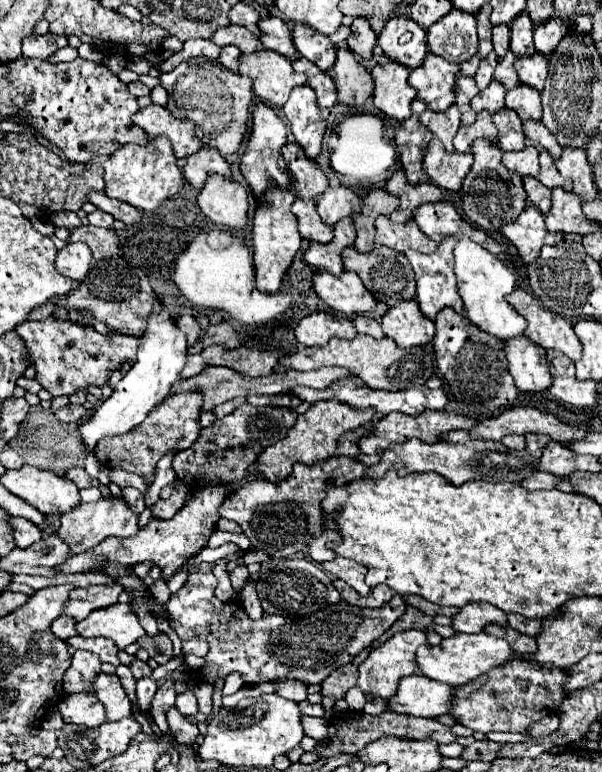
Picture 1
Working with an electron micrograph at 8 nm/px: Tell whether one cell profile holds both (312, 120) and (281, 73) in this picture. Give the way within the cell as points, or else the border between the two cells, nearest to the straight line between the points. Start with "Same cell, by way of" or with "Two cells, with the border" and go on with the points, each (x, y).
Two cells, with the border (283, 108), (285, 102), (288, 100), (288, 97), (290, 96), (290, 93), (292, 92), (292, 89), (307, 84)

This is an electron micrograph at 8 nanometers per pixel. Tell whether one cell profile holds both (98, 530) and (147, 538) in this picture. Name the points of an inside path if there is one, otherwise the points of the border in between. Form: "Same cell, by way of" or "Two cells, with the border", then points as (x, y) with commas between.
Two cells, with the border (69, 558), (93, 549), (108, 537), (133, 537), (140, 530)

